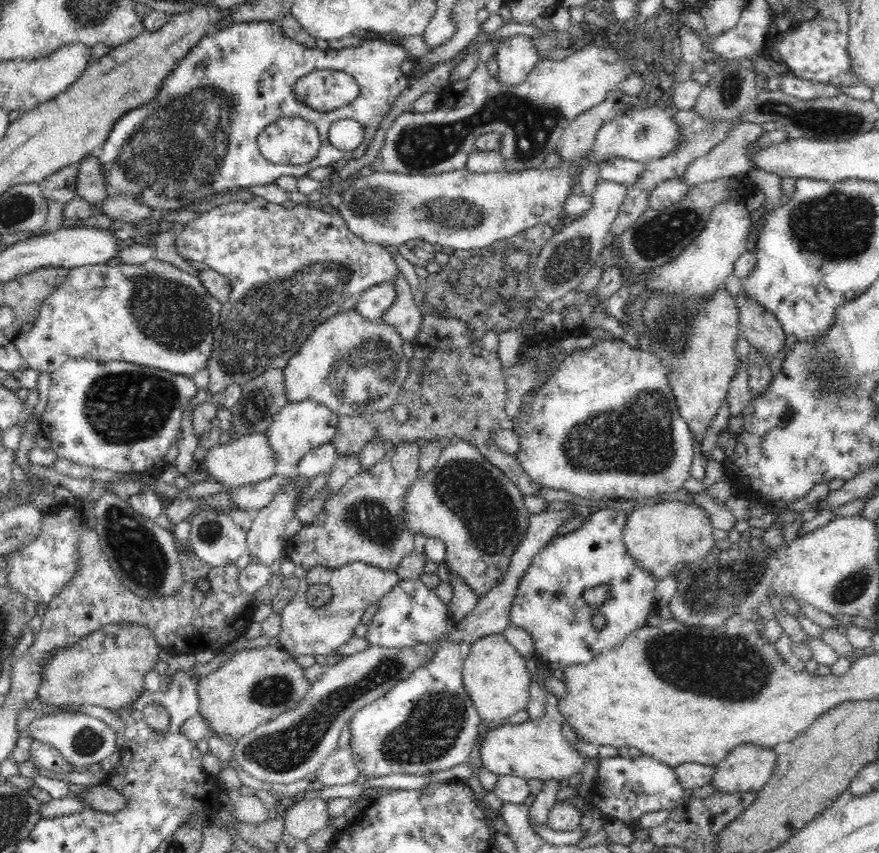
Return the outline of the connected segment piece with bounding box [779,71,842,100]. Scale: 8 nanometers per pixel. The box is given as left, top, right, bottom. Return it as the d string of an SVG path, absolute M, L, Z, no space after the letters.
M788 71L780 74L780 91L802 100L841 95L840 86L827 85L798 78Z

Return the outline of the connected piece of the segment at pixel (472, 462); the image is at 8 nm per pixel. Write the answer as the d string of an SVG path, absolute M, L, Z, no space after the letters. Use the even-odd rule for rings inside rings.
M468 441L446 442L436 466L414 481L406 493L405 523L414 534L440 538L447 546L448 572L466 581L481 598L500 582L511 554L525 535L532 513L524 506L522 496L516 484ZM478 560L486 564L486 571L480 575L474 572Z

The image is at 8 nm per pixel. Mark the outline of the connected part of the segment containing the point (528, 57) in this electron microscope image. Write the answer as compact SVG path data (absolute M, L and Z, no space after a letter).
M512 36L500 44L496 53L498 77L504 86L522 84L540 62L539 52L530 36Z

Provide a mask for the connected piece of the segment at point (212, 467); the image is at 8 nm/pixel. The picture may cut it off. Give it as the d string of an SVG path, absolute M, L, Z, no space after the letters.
M265 432L244 434L236 439L225 439L221 445L208 450L204 458L205 472L208 472L209 478L219 482L226 492L236 486L256 484L270 478L276 472L278 461L274 459L274 451L270 449L268 439Z

